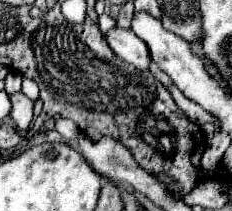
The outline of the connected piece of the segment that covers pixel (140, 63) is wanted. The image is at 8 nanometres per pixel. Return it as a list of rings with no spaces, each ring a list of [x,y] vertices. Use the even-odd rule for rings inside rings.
[[[113,27],[111,31],[105,33],[105,39],[117,57],[135,65],[141,71],[149,69],[149,63],[151,63],[149,51],[147,51],[145,43],[131,29]]]

